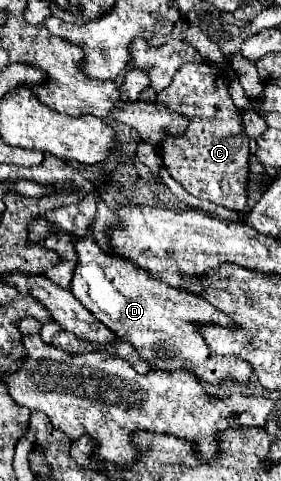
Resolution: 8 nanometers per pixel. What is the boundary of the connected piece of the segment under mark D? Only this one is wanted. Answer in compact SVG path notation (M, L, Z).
M91 236L85 238L73 238L73 246L77 252L77 270L73 274L71 280L71 292L73 296L91 312L95 314L111 332L115 332L117 336L127 338L137 352L141 354L141 358L151 362L151 368L155 370L191 370L197 378L205 380L205 382L247 382L253 376L253 370L249 368L249 362L233 358L233 356L213 356L203 340L203 336L197 332L197 322L199 324L223 324L233 328L233 322L227 314L219 312L215 306L211 306L209 302L205 302L201 296L195 296L191 292L181 292L173 286L167 286L165 282L157 282L153 278L149 278L143 270L133 268L133 264L125 262L119 256L107 254Z

